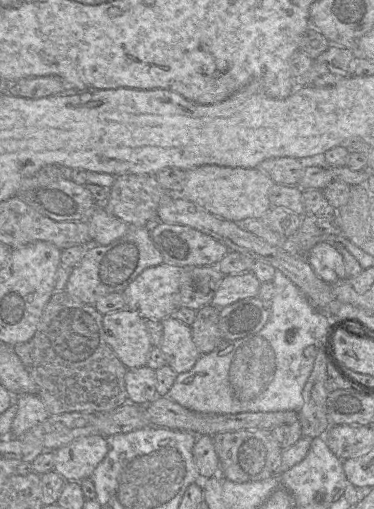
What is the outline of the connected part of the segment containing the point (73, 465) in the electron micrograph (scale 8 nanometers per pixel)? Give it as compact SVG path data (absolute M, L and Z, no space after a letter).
M102 434L78 438L54 452L54 471L67 482L88 479L108 450L107 438Z

